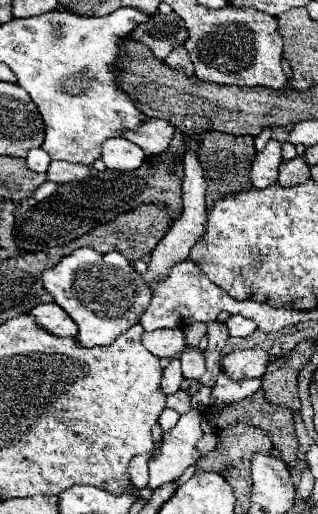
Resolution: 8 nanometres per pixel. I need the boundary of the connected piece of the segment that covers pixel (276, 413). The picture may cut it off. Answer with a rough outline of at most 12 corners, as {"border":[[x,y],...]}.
{"border":[[263,389],[221,409],[217,427],[261,427],[291,471],[297,469],[293,411]]}

